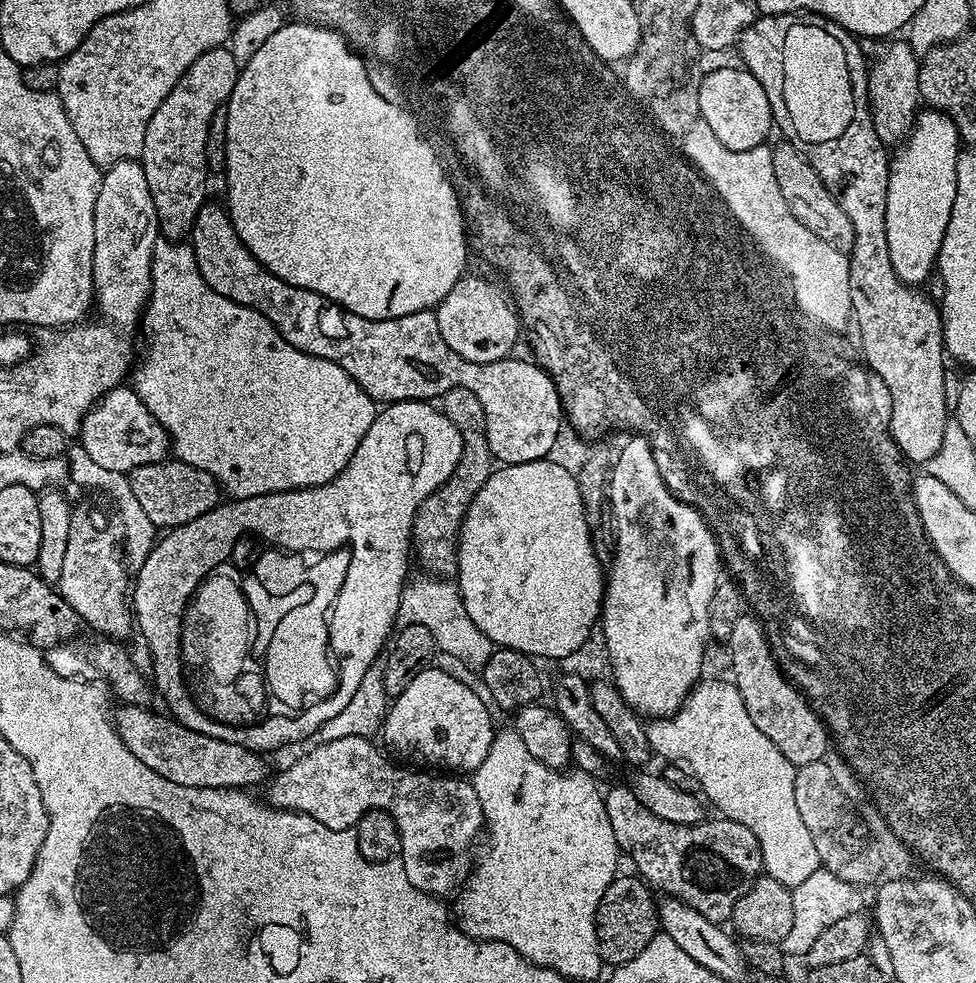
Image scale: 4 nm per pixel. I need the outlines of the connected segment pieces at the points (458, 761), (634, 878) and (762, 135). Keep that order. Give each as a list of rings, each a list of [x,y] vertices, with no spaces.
[[[436,667],[424,668],[422,674],[416,675],[410,681],[410,686],[406,686],[406,690],[402,690],[402,694],[395,696],[389,703],[388,710],[384,713],[382,737],[394,751],[417,760],[420,763],[417,765],[432,770],[447,770],[452,774],[471,774],[478,766],[482,766],[486,754],[492,749],[494,731],[492,732],[492,716],[488,713],[489,705],[485,697],[480,697],[470,685],[463,684],[458,677]]]
[[[617,875],[616,879],[610,882],[610,886],[606,886],[606,890],[598,902],[598,910],[596,911],[598,954],[601,961],[608,966],[625,964],[630,962],[630,958],[634,958],[634,954],[642,954],[642,950],[646,950],[646,942],[650,942],[650,938],[654,938],[658,931],[658,904],[655,899],[652,901],[653,889],[645,884],[639,875],[631,875]]]
[[[716,68],[703,77],[699,88],[698,106],[699,114],[706,126],[730,150],[750,150],[759,144],[765,143],[769,138],[768,131],[773,131],[772,107],[770,98],[766,98],[766,90],[762,90],[762,82],[754,78],[747,68]]]

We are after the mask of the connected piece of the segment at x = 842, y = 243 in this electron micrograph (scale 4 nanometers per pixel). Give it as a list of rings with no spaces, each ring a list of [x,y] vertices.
[[[784,142],[771,149],[774,162],[774,178],[778,178],[778,190],[782,190],[782,198],[786,198],[786,206],[790,206],[790,214],[810,230],[810,234],[818,234],[822,242],[830,242],[834,250],[848,254],[854,246],[854,226],[850,226],[850,218],[846,218],[846,210],[842,210],[839,199],[822,182],[822,178],[808,161],[807,155],[795,143]]]

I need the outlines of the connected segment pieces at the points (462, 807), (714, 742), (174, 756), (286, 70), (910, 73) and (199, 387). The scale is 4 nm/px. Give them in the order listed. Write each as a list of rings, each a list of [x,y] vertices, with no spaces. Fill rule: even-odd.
[[[366,736],[320,742],[317,748],[310,749],[305,756],[298,757],[289,768],[282,769],[276,777],[273,775],[267,781],[267,803],[287,812],[306,814],[322,822],[322,826],[330,826],[330,830],[352,830],[362,818],[362,814],[377,810],[388,812],[398,826],[399,859],[404,861],[406,878],[410,878],[413,886],[428,896],[444,898],[447,897],[447,892],[455,893],[463,885],[470,871],[468,851],[471,850],[476,835],[479,832],[481,835],[485,827],[482,802],[478,802],[478,794],[471,779],[457,778],[452,774],[433,774],[428,770],[411,772],[408,768],[399,768],[398,765],[391,764],[372,743],[373,741]]]
[[[701,679],[670,718],[656,718],[651,722],[653,724],[647,725],[651,751],[656,756],[665,756],[665,761],[687,766],[696,777],[699,791],[705,797],[708,795],[720,807],[719,815],[746,826],[746,830],[750,830],[750,834],[758,838],[758,846],[762,846],[764,872],[767,875],[793,889],[806,882],[810,874],[822,867],[818,850],[814,850],[814,838],[810,838],[810,830],[806,830],[806,822],[802,822],[802,814],[798,814],[798,806],[794,802],[797,767],[783,756],[770,738],[754,726],[734,683],[728,680]]]
[[[120,704],[117,707],[117,712],[114,712],[114,723],[116,725],[116,732],[122,738],[122,742],[130,750],[130,754],[134,754],[134,758],[138,758],[138,762],[142,762],[146,766],[150,766],[150,770],[154,770],[154,774],[162,774],[162,778],[166,778],[166,782],[178,782],[178,786],[190,786],[191,788],[226,788],[229,790],[252,790],[255,784],[263,785],[266,777],[269,775],[268,764],[261,753],[255,752],[254,750],[246,750],[246,746],[238,746],[237,744],[231,744],[225,740],[220,740],[216,734],[198,734],[198,730],[190,730],[186,726],[182,726],[177,720],[172,719],[171,715],[164,714],[159,716],[158,713],[152,712],[151,707],[139,708],[133,704]]]
[[[288,22],[278,29],[276,33],[261,44],[261,48],[250,58],[247,65],[241,67],[240,77],[236,79],[236,85],[232,91],[232,96],[228,99],[226,105],[228,114],[228,125],[222,130],[224,136],[224,172],[228,175],[228,200],[226,199],[226,207],[228,216],[232,220],[234,230],[238,234],[238,238],[242,238],[242,242],[250,250],[250,254],[254,254],[254,258],[258,258],[258,262],[262,262],[262,266],[266,266],[266,270],[270,270],[278,278],[282,278],[286,282],[290,282],[299,288],[308,288],[312,292],[317,292],[326,297],[327,300],[333,300],[335,304],[339,304],[346,312],[353,312],[362,318],[398,318],[406,314],[414,314],[415,312],[426,312],[436,307],[436,296],[446,298],[446,294],[450,294],[450,290],[454,290],[454,286],[460,281],[461,276],[465,275],[466,269],[469,267],[467,260],[466,240],[460,237],[460,215],[458,214],[458,205],[456,201],[450,198],[450,189],[448,185],[442,182],[439,171],[434,166],[434,162],[430,159],[430,154],[424,148],[424,144],[418,143],[416,136],[416,128],[411,128],[410,122],[406,118],[402,118],[401,114],[395,110],[386,110],[383,102],[378,102],[374,94],[370,94],[366,82],[362,79],[362,70],[359,69],[350,55],[347,41],[338,32],[334,32],[328,28],[317,28],[314,24]]]
[[[896,38],[885,44],[888,45],[877,54],[876,61],[873,64],[871,61],[868,68],[868,109],[880,141],[885,146],[900,146],[912,131],[918,115],[916,106],[922,102],[918,86],[920,60],[903,39]]]
[[[157,239],[156,249],[152,252],[152,293],[149,294],[148,303],[142,313],[142,332],[148,335],[148,353],[144,356],[144,368],[137,367],[134,372],[134,387],[138,398],[174,441],[175,459],[181,464],[189,464],[198,470],[209,472],[229,497],[241,500],[271,492],[313,488],[330,482],[347,466],[350,458],[354,458],[354,450],[358,450],[366,430],[370,430],[376,417],[377,401],[370,399],[366,390],[362,390],[362,386],[358,386],[358,382],[354,382],[354,378],[350,378],[350,374],[346,374],[342,366],[290,346],[290,342],[286,342],[286,338],[282,338],[282,334],[278,334],[274,325],[262,318],[258,310],[247,308],[238,302],[230,302],[230,298],[222,298],[222,294],[210,290],[187,243]]]

